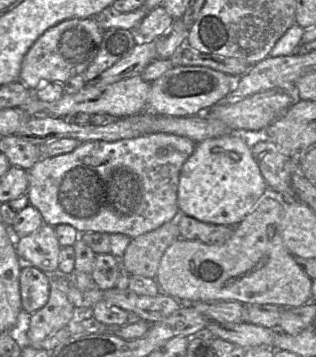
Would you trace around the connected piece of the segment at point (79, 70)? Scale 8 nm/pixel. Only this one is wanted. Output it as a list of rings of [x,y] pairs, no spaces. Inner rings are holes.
[[[94,18],[68,19],[50,27],[24,56],[19,80],[34,91],[43,83],[64,83],[72,77],[82,75],[99,51],[103,31]]]

